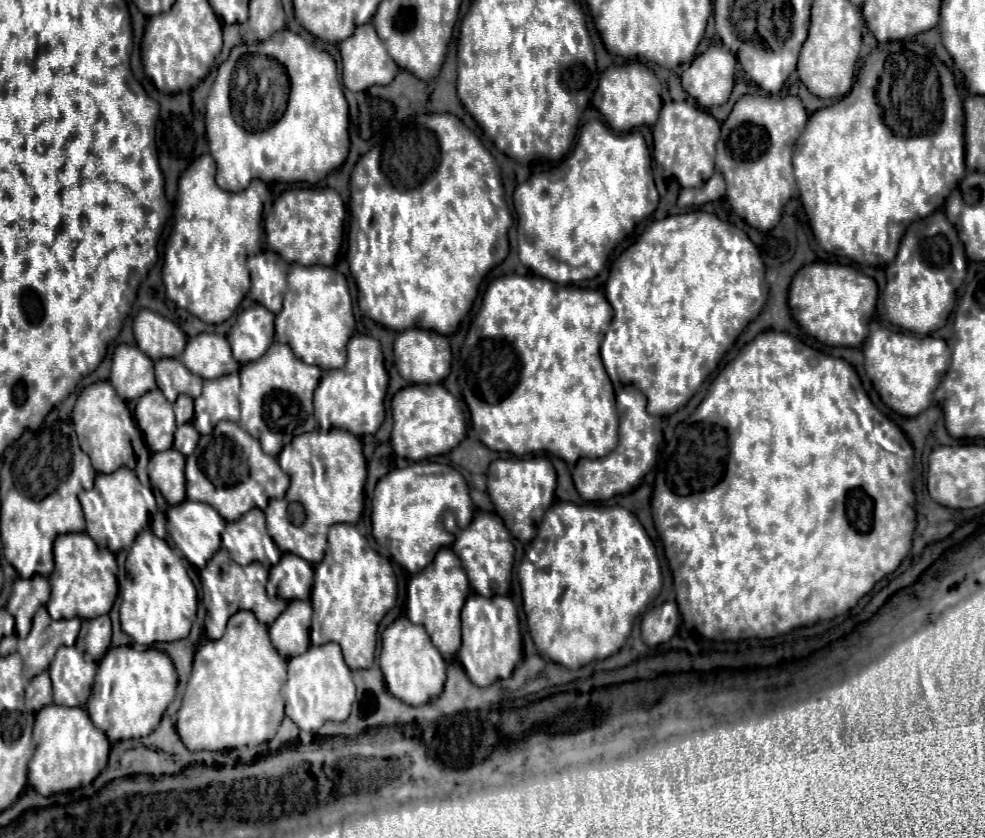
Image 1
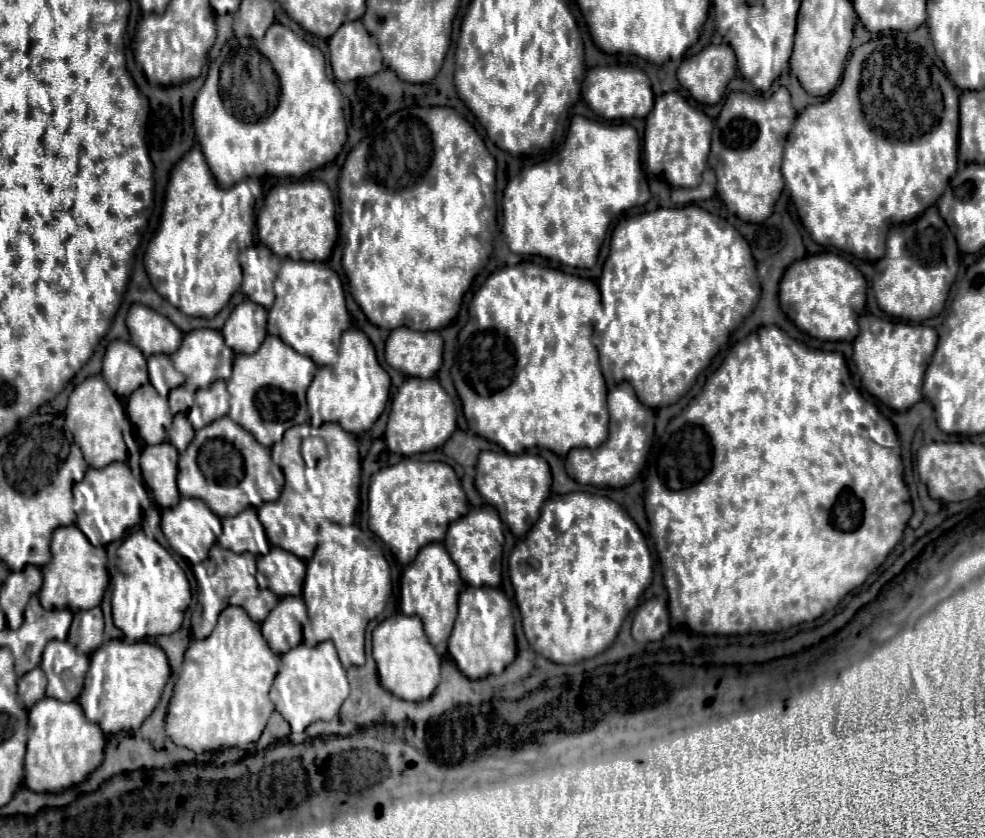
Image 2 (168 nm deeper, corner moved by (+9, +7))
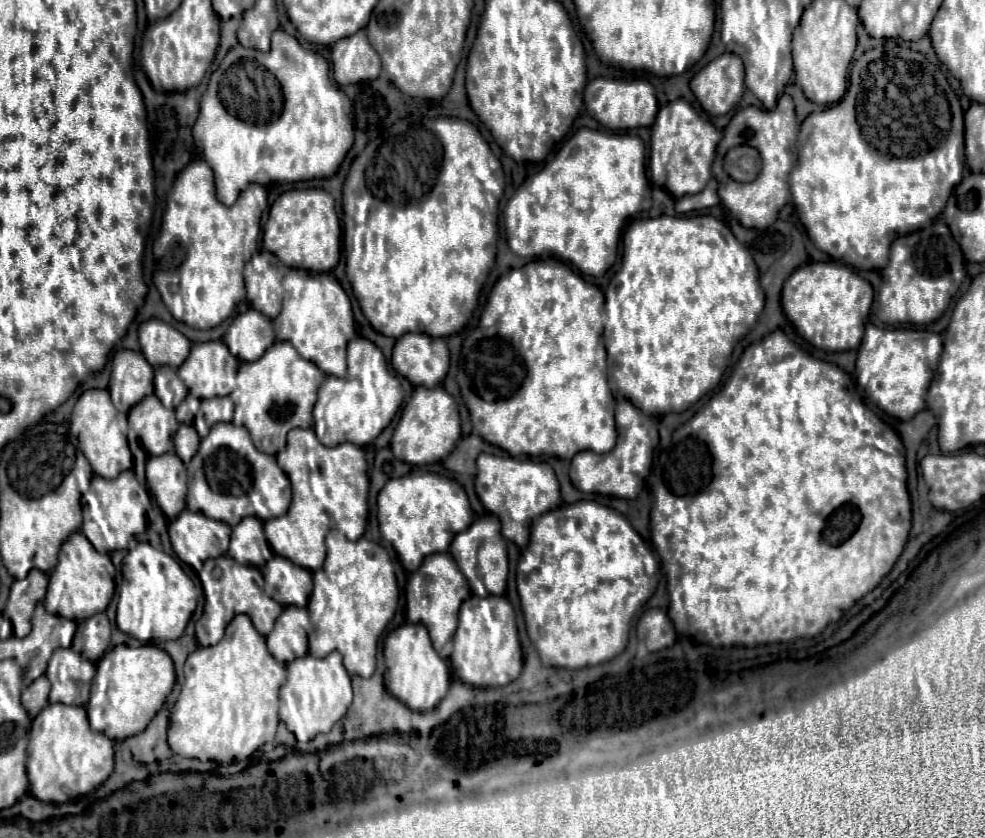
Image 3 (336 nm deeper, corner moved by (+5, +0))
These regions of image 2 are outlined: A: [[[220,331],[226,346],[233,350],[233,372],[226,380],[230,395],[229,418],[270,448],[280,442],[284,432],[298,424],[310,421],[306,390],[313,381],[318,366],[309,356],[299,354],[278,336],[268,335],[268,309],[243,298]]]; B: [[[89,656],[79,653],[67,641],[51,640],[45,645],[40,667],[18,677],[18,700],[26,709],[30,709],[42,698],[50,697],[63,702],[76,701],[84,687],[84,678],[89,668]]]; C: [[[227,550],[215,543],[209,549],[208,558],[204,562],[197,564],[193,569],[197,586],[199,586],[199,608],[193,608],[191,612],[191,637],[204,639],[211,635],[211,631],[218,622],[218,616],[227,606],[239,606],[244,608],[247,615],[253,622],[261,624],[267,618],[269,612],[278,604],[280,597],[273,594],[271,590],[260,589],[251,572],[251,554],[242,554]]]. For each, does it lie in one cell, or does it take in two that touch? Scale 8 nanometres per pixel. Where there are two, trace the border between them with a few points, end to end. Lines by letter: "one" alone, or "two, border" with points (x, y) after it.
A: two, border (268, 335), (254, 352), (239, 353), (235, 356)
B: two, border (40, 667), (46, 679), (46, 696)
C: one

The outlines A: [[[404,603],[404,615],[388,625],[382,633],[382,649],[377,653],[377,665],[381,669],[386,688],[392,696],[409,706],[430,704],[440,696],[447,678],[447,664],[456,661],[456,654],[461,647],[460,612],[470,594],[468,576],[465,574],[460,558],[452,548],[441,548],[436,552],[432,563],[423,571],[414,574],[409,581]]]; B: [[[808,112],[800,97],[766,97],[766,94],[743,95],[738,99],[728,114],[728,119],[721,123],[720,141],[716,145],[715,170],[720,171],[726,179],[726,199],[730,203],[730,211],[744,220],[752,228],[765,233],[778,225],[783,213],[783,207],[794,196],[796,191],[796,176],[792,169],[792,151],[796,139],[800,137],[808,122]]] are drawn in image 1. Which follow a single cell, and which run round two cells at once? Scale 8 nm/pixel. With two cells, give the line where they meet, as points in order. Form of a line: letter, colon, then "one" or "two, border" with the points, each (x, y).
A: two, border (404, 615), (413, 622), (419, 623), (425, 629), (441, 657), (447, 663)
B: one

